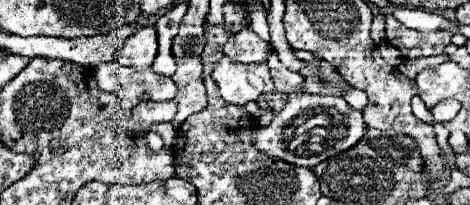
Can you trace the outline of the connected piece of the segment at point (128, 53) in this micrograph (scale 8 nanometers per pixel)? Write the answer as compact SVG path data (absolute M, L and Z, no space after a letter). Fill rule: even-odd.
M140 27L132 37L126 39L124 47L116 51L114 61L122 67L134 67L138 71L146 71L148 67L152 67L156 49L158 49L156 29Z

